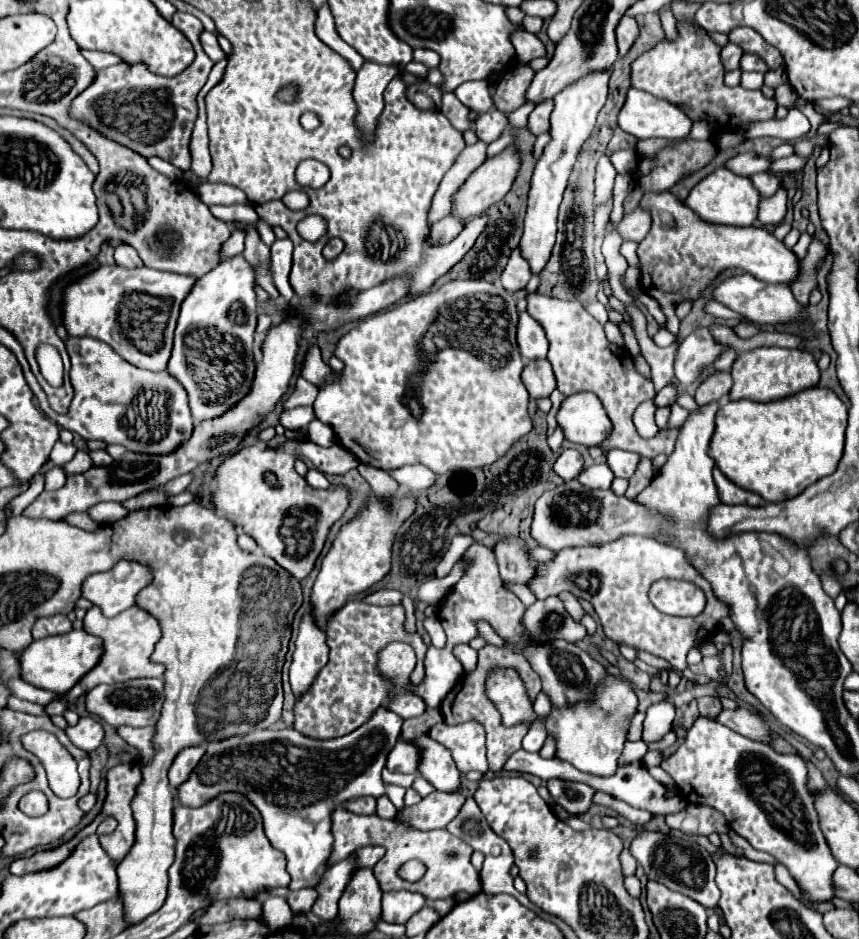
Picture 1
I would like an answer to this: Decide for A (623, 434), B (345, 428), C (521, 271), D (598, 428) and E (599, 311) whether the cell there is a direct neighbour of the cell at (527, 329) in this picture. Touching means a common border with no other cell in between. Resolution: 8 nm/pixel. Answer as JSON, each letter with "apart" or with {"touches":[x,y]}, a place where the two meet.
{"A":{"touches":[542,329]},"B":{"touches":[516,339]},"C":"apart","D":"apart","E":"apart"}

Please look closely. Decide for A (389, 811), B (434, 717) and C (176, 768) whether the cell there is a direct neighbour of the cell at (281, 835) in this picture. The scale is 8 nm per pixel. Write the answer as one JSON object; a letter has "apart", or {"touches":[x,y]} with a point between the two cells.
{"A":{"touches":[389,799]},"B":{"touches":[400,729]},"C":{"touches":[192,768]}}

